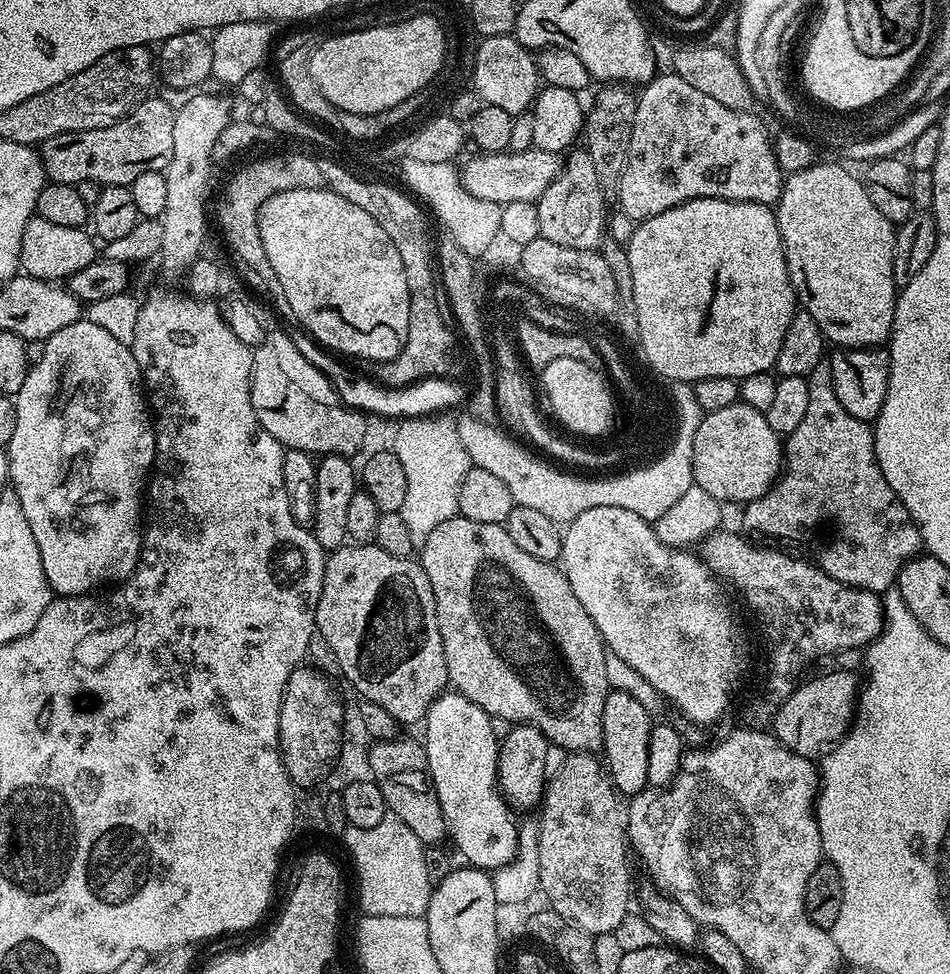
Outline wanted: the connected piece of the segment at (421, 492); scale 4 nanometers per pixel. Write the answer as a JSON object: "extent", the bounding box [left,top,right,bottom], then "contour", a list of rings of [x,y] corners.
{"extent":[396,415,470,546],"contour":[[[451,415],[420,416],[414,417],[413,420],[414,423],[406,424],[400,430],[397,441],[399,451],[396,457],[406,470],[406,498],[408,499],[402,502],[399,513],[402,522],[406,522],[406,527],[410,530],[413,545],[420,546],[423,545],[425,538],[434,534],[434,530],[438,530],[438,526],[442,526],[442,522],[458,514],[458,490],[462,486],[462,478],[466,478],[470,461],[466,449],[462,447],[462,438],[458,438],[456,420]]]}

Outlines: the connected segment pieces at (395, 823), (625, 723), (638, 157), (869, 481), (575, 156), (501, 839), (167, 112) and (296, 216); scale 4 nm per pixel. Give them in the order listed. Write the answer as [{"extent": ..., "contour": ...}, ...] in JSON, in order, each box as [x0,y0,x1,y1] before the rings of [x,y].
[{"extent":[342,818,434,918],"contour":[[[386,818],[378,822],[378,826],[369,828],[348,826],[342,833],[342,839],[356,867],[361,913],[390,918],[414,918],[427,913],[434,886],[426,874],[426,846],[414,834],[414,830],[406,826],[406,822]]]},{"extent":[603,691,654,798],"contour":[[[609,691],[604,707],[604,747],[603,759],[606,761],[612,785],[621,797],[631,798],[649,787],[650,777],[650,730],[654,720],[648,716],[638,699],[628,693]]]},{"extent":[618,74,785,222],"contour":[[[657,74],[639,89],[636,113],[634,114],[633,134],[630,139],[629,157],[626,158],[625,170],[621,176],[618,208],[631,218],[633,222],[649,220],[654,214],[662,214],[679,204],[685,204],[687,200],[698,198],[718,198],[719,200],[745,200],[751,204],[775,205],[784,190],[785,173],[780,171],[780,163],[776,157],[773,137],[768,137],[768,128],[756,117],[755,111],[743,112],[742,110],[729,110],[722,106],[715,98],[710,98],[700,91],[694,90],[687,82],[682,82],[675,74]]]},{"extent":[743,362,924,594],"contour":[[[821,362],[806,379],[810,386],[806,414],[798,430],[787,433],[783,441],[784,463],[776,483],[762,498],[743,505],[743,531],[753,532],[748,533],[753,537],[761,536],[756,537],[761,541],[807,554],[816,567],[838,582],[883,594],[899,581],[904,564],[921,555],[924,539],[920,527],[882,474],[876,457],[876,437],[869,421],[854,418],[838,402],[832,385],[831,363]]]},{"extent":[535,150,610,250],"contour":[[[586,150],[576,151],[567,153],[559,176],[550,182],[550,186],[546,186],[539,200],[535,201],[538,226],[540,234],[550,238],[550,242],[558,242],[558,246],[570,246],[574,250],[596,250],[606,235],[606,221],[610,212],[603,200],[602,190],[599,189],[590,154]]]},{"extent":[422,690,520,870],"contour":[[[455,690],[445,691],[430,706],[427,716],[422,721],[424,736],[422,743],[428,759],[428,774],[431,787],[442,806],[442,814],[446,818],[448,836],[456,843],[456,848],[465,856],[467,863],[474,868],[495,870],[506,866],[520,848],[517,821],[512,821],[513,809],[504,799],[496,778],[500,740],[498,732],[492,729],[493,717],[487,716],[481,708],[474,706],[470,698]]]},{"extent":[39,100,174,186],"contour":[[[144,100],[138,104],[129,116],[113,124],[85,126],[79,132],[58,134],[45,140],[39,149],[45,177],[54,184],[76,185],[89,180],[101,186],[130,186],[138,174],[163,172],[170,162],[170,154],[174,154],[173,105],[164,100]]]},{"extent":[258,187,410,365],"contour":[[[327,187],[291,188],[270,197],[260,208],[260,217],[258,218],[262,250],[266,250],[266,258],[282,286],[282,296],[286,298],[288,303],[287,311],[296,315],[296,320],[300,323],[297,325],[307,332],[317,344],[341,357],[357,356],[360,360],[373,360],[376,364],[385,363],[384,365],[387,365],[400,355],[410,330],[410,290],[406,286],[402,258],[398,254],[398,250],[394,250],[394,242],[390,242],[386,230],[382,230],[382,226],[378,226],[378,222],[374,222],[374,218],[370,218],[370,214],[366,214],[366,210],[362,210],[362,206],[354,206],[354,202],[346,202],[346,198],[341,196],[339,191],[328,191]]]}]

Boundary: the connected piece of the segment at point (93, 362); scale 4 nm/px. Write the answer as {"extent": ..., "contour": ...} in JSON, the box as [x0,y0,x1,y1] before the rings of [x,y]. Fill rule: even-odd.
{"extent":[6,318,156,598],"contour":[[[81,318],[50,334],[45,340],[43,357],[29,367],[26,382],[22,382],[22,390],[14,397],[16,425],[14,426],[14,438],[10,438],[6,449],[10,462],[10,488],[16,493],[18,502],[21,503],[22,514],[25,516],[26,522],[30,524],[34,542],[41,554],[46,582],[52,587],[52,591],[57,597],[79,598],[96,590],[92,588],[98,587],[103,580],[123,582],[136,571],[136,564],[140,560],[142,539],[142,497],[145,495],[146,481],[153,471],[156,459],[154,420],[146,407],[146,400],[140,397],[140,392],[142,393],[140,368],[136,364],[136,359],[132,357],[131,347],[118,342],[118,338],[114,338],[107,330],[102,330],[102,326],[94,326],[94,322]]]}

